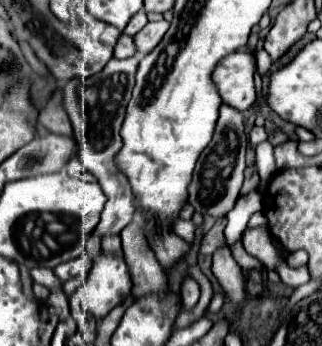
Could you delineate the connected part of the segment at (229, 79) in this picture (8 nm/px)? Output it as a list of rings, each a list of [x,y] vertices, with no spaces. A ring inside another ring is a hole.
[[[236,51],[230,57],[224,57],[216,65],[212,75],[222,101],[240,111],[250,109],[252,103],[256,101],[254,73],[256,73],[254,53]]]

